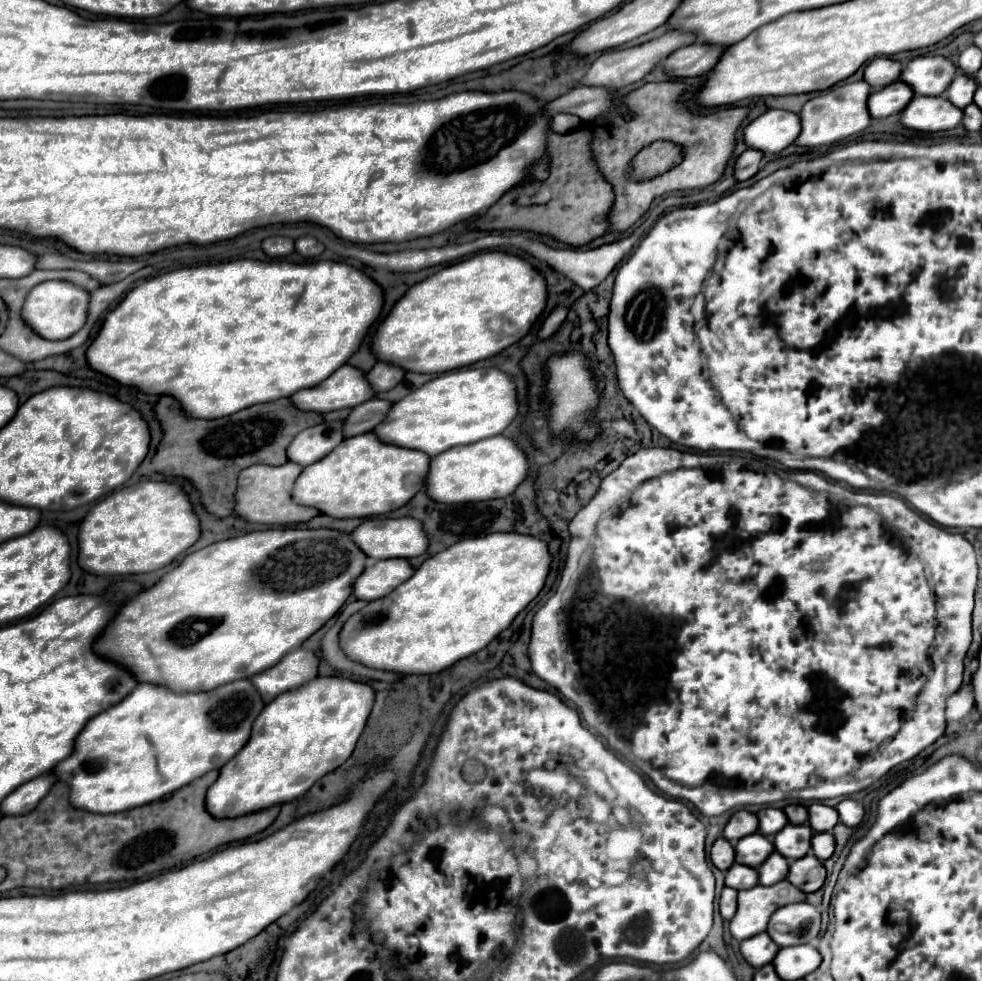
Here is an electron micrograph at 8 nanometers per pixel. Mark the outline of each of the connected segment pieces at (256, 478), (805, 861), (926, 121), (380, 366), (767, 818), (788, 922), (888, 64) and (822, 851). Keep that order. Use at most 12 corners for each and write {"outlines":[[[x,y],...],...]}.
{"outlines":[[[253,464],[239,474],[235,512],[257,524],[299,524],[303,466]],[[813,854],[791,862],[787,880],[803,892],[825,882],[825,866]],[[915,96],[901,112],[903,126],[951,130],[963,110],[945,96]],[[377,362],[367,378],[375,392],[397,386],[405,376],[401,366]],[[779,808],[759,810],[759,832],[775,836],[789,820]],[[809,902],[779,908],[767,934],[777,946],[809,944],[821,916]],[[875,58],[865,80],[875,90],[897,82],[903,66],[891,58]],[[819,832],[811,848],[819,860],[827,860],[835,852],[835,836]]]}

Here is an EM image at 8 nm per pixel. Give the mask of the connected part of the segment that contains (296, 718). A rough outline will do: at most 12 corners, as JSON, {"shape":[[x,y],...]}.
{"shape":[[345,676],[277,696],[207,790],[235,818],[307,792],[375,702]]}

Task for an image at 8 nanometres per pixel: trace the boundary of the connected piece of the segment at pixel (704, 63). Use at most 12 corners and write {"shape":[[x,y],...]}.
{"shape":[[695,42],[667,64],[673,78],[705,76],[727,46]]}

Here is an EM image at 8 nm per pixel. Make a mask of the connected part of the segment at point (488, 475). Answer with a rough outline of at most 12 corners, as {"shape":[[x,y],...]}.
{"shape":[[491,436],[433,458],[445,504],[505,498],[529,476],[525,450]]}

